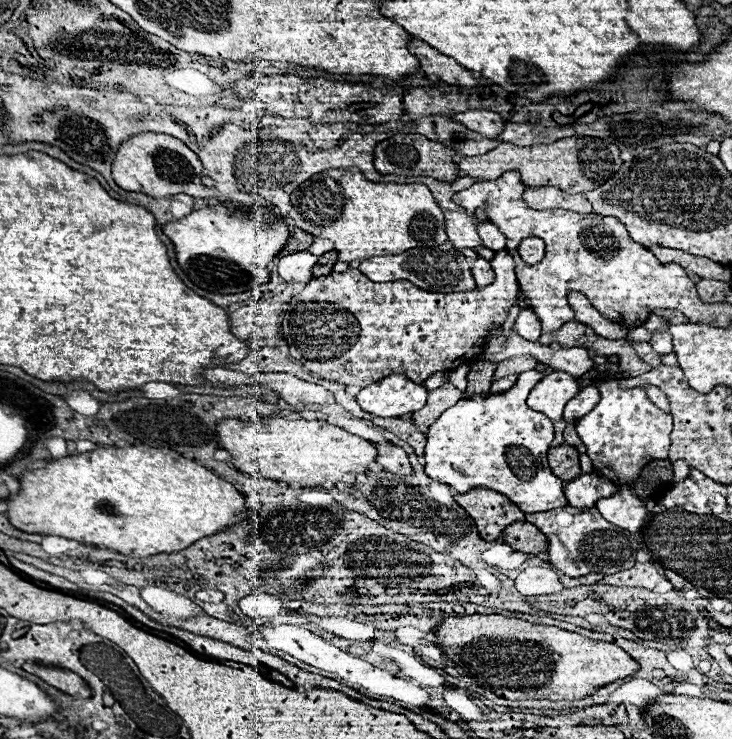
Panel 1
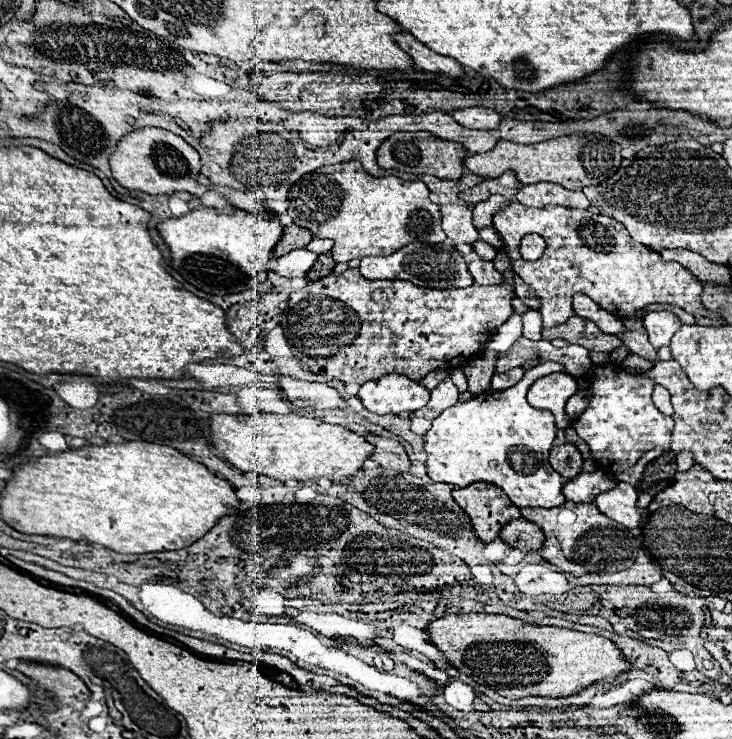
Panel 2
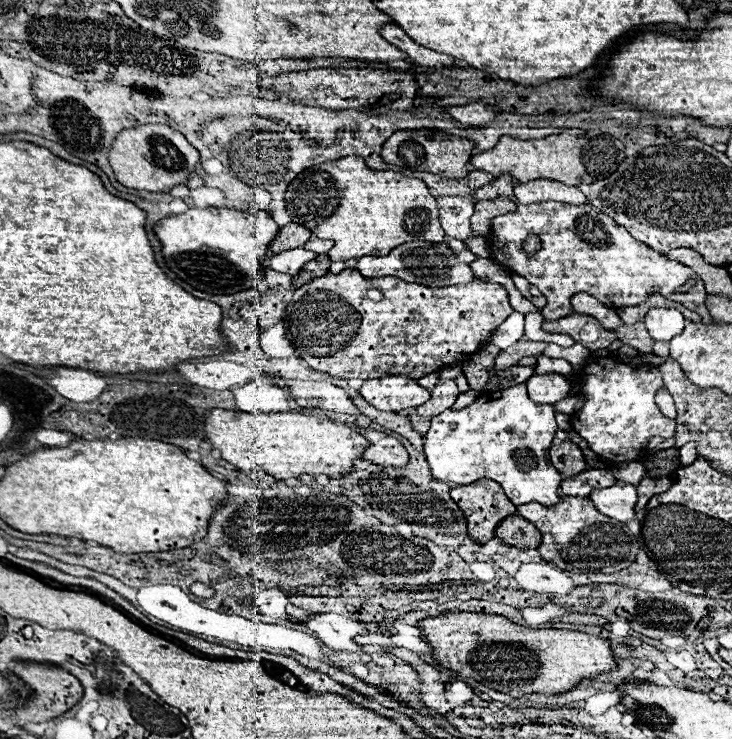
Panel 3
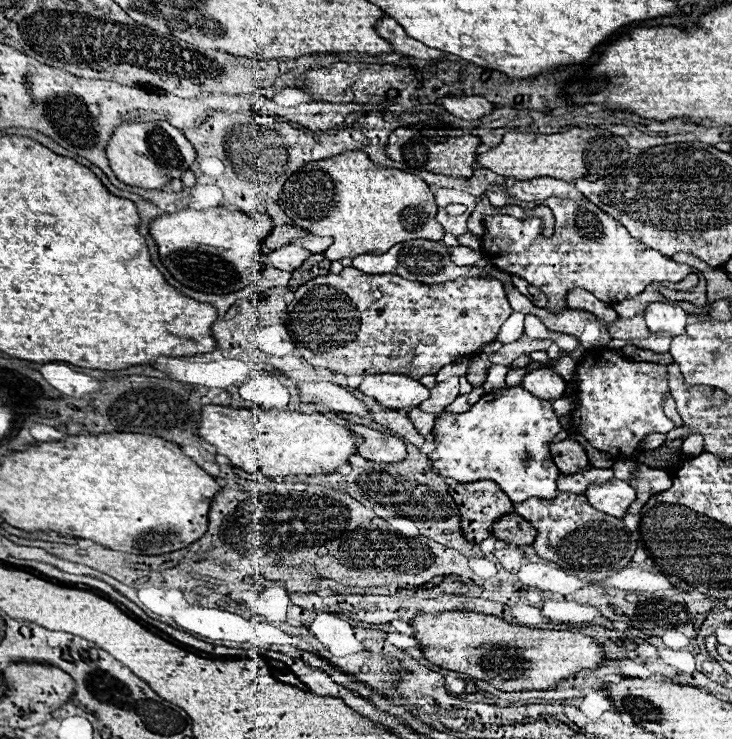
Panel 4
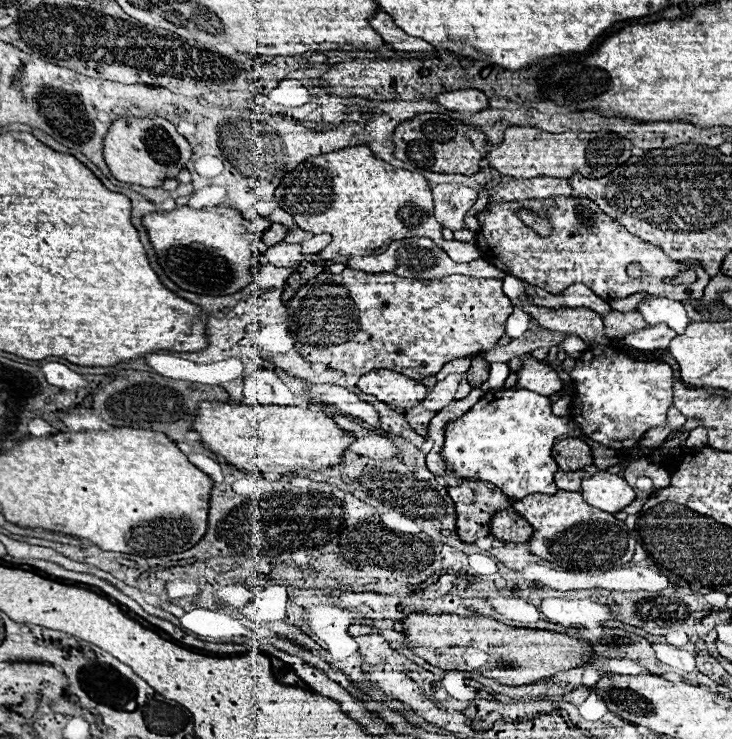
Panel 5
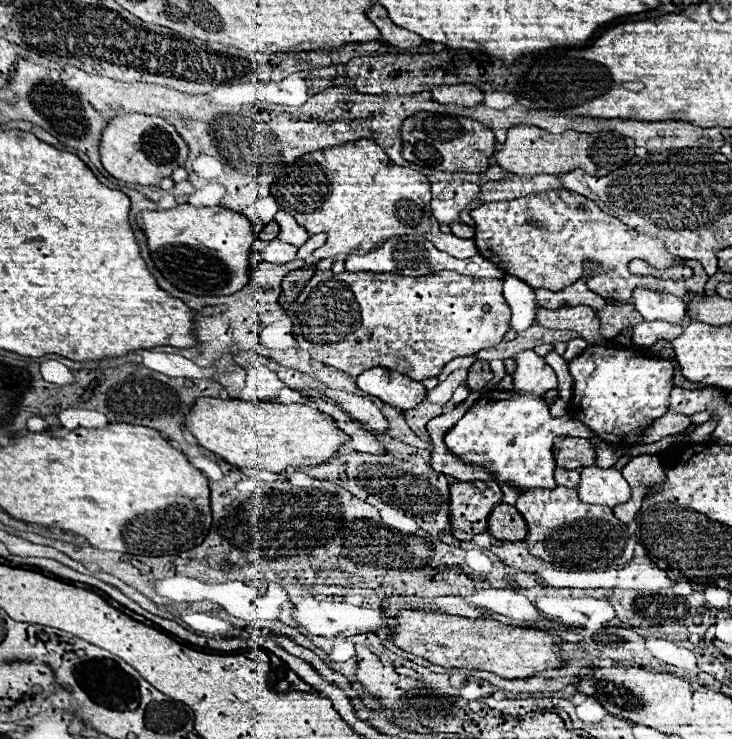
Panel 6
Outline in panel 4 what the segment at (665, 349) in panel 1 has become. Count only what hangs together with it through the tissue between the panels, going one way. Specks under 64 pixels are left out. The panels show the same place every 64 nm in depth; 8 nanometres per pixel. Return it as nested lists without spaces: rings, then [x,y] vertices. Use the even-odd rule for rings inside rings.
[[[654,302],[644,310],[646,324],[654,334],[670,334],[680,336],[686,326],[686,312],[674,304]]]

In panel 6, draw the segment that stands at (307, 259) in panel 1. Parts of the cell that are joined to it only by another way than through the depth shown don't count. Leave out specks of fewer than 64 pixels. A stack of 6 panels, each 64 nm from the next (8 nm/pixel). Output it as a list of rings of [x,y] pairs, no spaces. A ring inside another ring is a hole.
[[[274,240],[274,242],[268,242],[262,248],[262,258],[266,262],[270,262],[270,264],[286,264],[286,262],[296,260],[296,252],[298,252],[296,246],[284,244],[280,240]]]

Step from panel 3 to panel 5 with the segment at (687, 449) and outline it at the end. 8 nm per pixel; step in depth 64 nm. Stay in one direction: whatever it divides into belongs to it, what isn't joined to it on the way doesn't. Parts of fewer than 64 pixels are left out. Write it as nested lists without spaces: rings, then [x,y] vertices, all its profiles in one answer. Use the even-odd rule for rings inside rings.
[[[696,428],[688,434],[688,440],[686,440],[686,448],[690,450],[700,450],[706,446],[706,428]]]

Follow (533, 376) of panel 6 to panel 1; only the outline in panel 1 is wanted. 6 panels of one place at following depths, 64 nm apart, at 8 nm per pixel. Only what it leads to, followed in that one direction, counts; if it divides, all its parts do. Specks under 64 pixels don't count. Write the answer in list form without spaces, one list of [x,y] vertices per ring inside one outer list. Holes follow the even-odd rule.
[[[552,372],[544,376],[530,392],[528,406],[546,414],[550,420],[562,420],[564,406],[580,392],[576,378],[566,372]]]

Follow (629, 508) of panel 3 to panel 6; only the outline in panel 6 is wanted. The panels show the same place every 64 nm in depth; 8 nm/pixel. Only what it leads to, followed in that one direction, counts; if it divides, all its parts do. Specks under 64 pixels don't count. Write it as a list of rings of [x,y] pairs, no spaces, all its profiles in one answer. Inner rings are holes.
[[[588,466],[582,468],[578,496],[586,504],[600,504],[614,508],[632,498],[632,490],[620,470]]]

